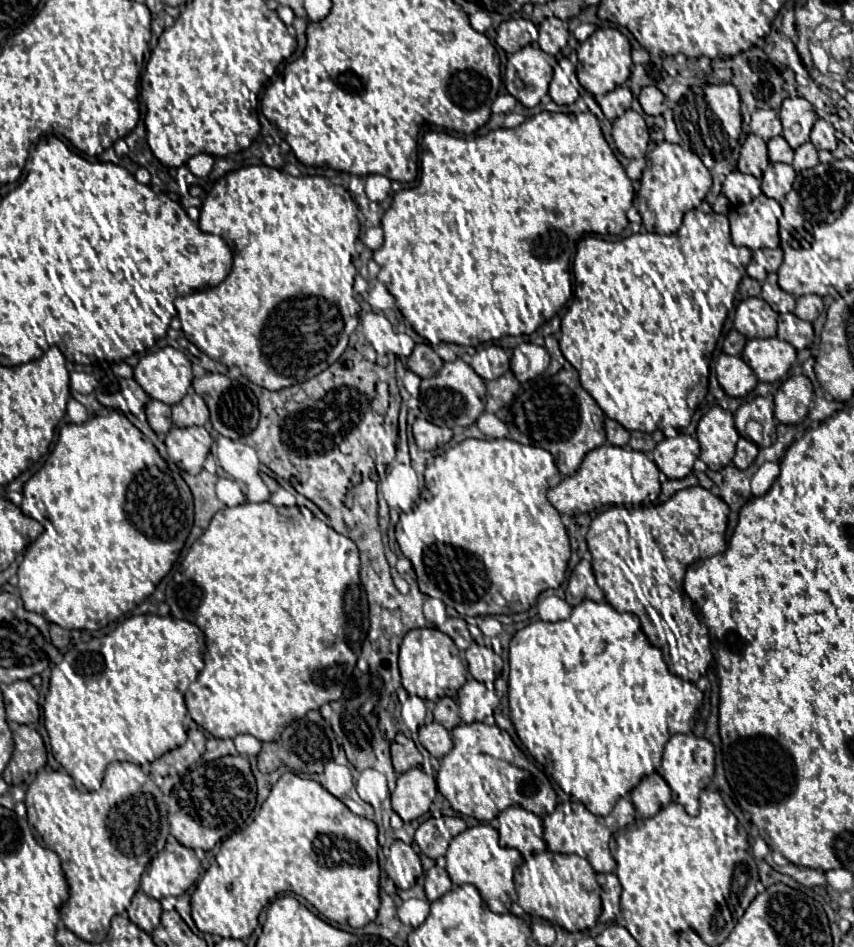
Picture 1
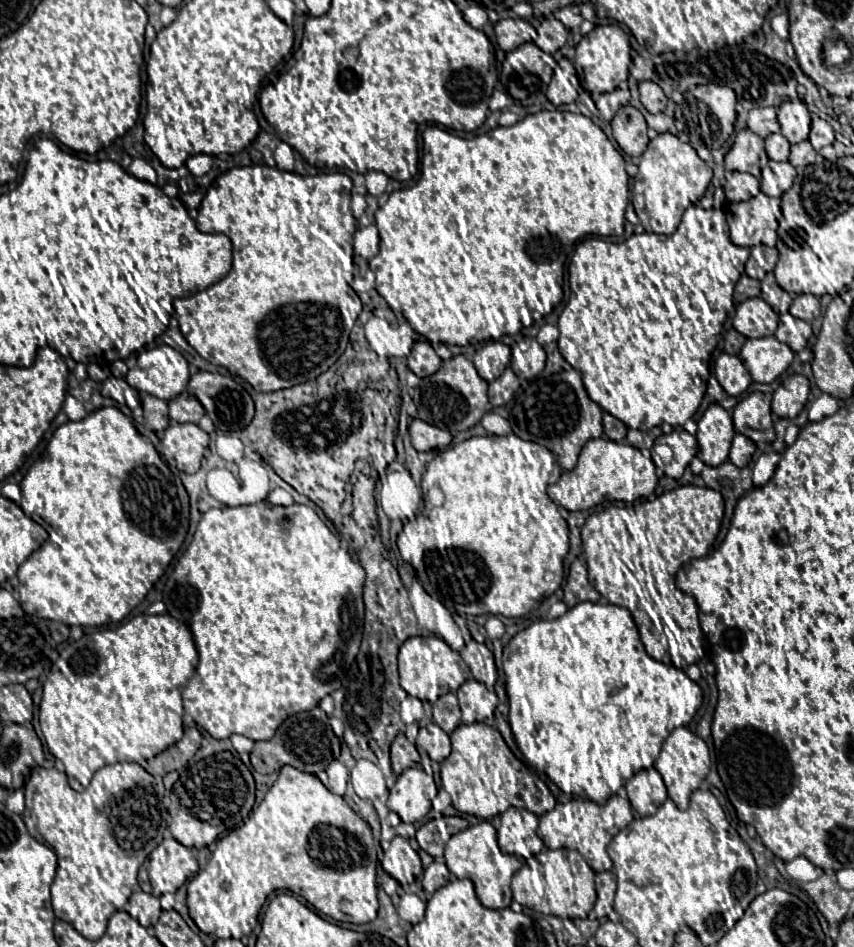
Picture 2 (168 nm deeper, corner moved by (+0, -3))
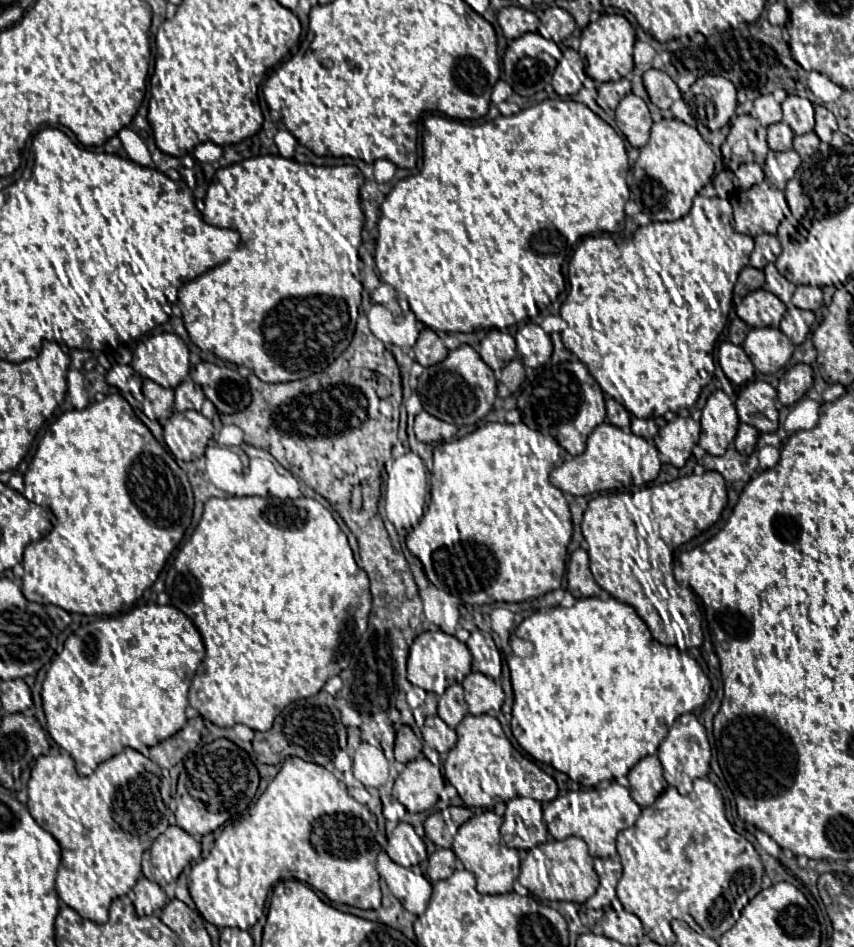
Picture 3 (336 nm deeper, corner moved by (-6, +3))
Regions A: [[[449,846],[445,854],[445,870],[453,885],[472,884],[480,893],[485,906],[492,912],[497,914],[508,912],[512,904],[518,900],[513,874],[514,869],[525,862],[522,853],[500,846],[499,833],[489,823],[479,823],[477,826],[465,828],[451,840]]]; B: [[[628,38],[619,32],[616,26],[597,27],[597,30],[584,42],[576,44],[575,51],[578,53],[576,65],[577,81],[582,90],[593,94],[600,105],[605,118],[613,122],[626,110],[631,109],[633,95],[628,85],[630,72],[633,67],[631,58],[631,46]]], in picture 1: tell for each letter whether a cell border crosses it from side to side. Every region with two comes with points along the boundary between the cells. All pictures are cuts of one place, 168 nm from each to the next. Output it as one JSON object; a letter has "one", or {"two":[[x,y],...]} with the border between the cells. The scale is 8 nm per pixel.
{"A":"one","B":{"two":[[627,84],[618,85],[610,91],[595,97]]}}

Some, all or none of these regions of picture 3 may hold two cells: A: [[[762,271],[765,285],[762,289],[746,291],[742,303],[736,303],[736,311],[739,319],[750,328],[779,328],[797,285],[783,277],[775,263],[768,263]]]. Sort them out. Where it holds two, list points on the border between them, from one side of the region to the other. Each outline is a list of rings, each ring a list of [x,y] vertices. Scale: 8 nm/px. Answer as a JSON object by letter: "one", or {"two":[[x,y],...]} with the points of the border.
{"A":{"two":[[762,288],[769,290],[786,304]]}}

